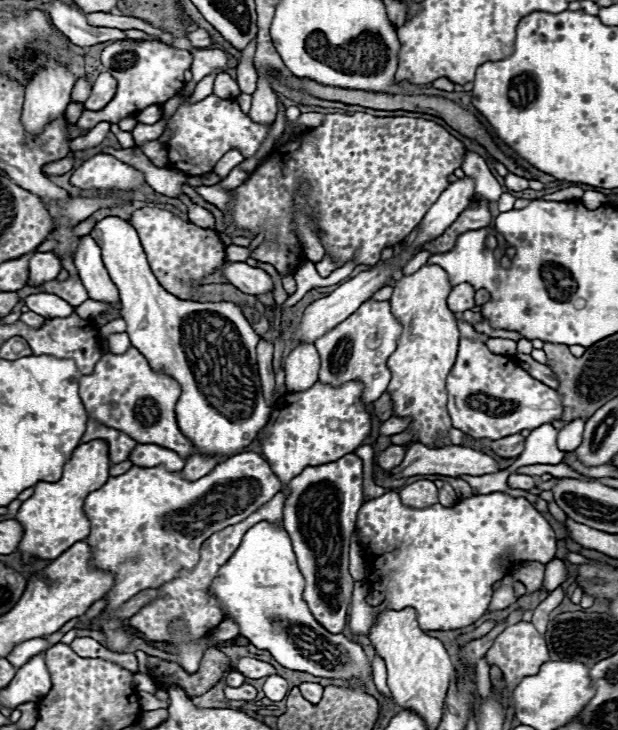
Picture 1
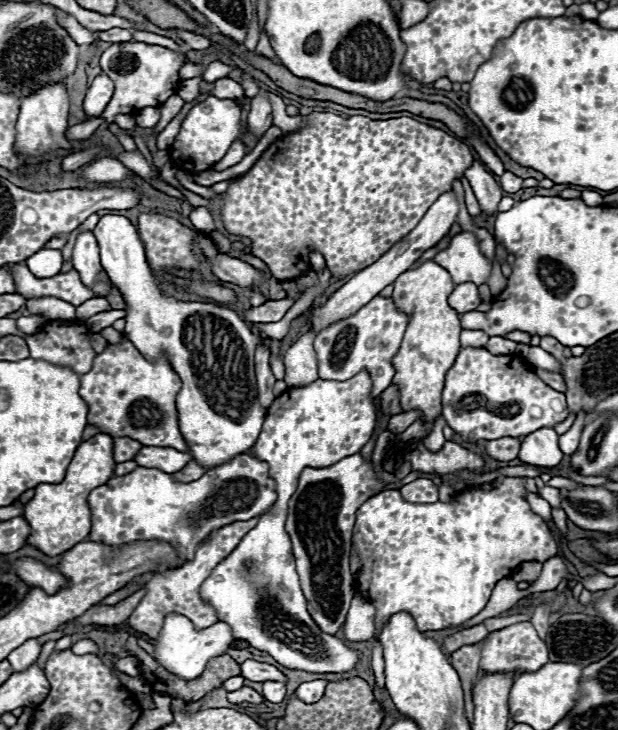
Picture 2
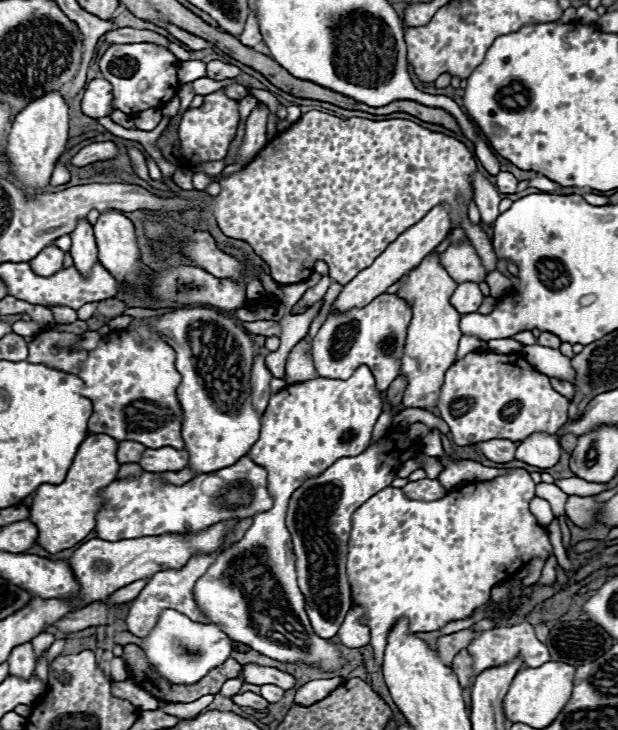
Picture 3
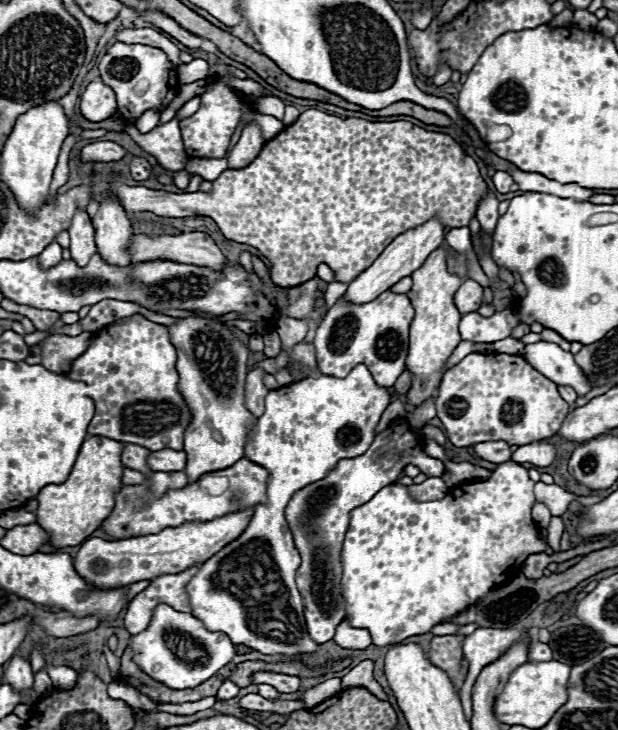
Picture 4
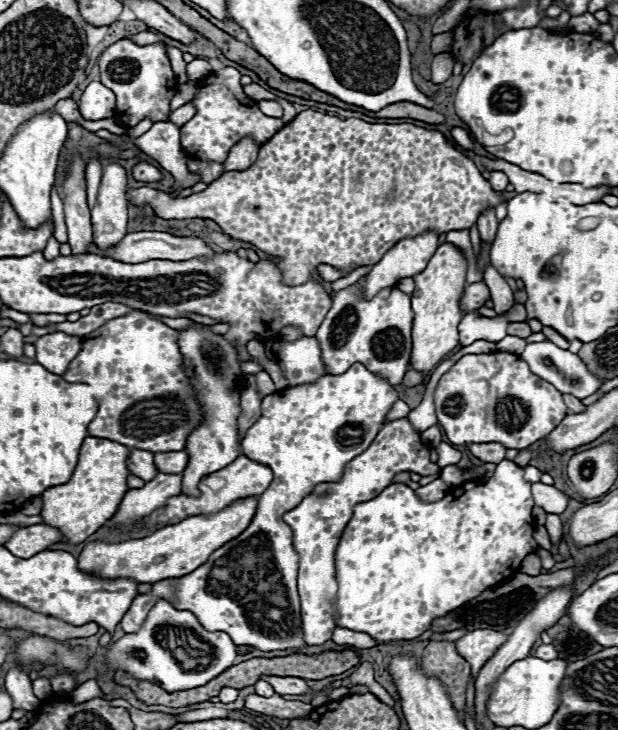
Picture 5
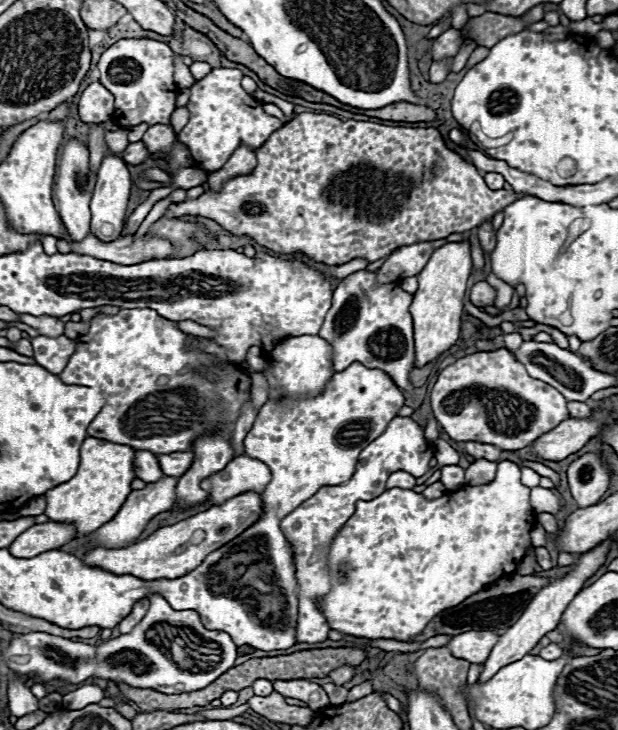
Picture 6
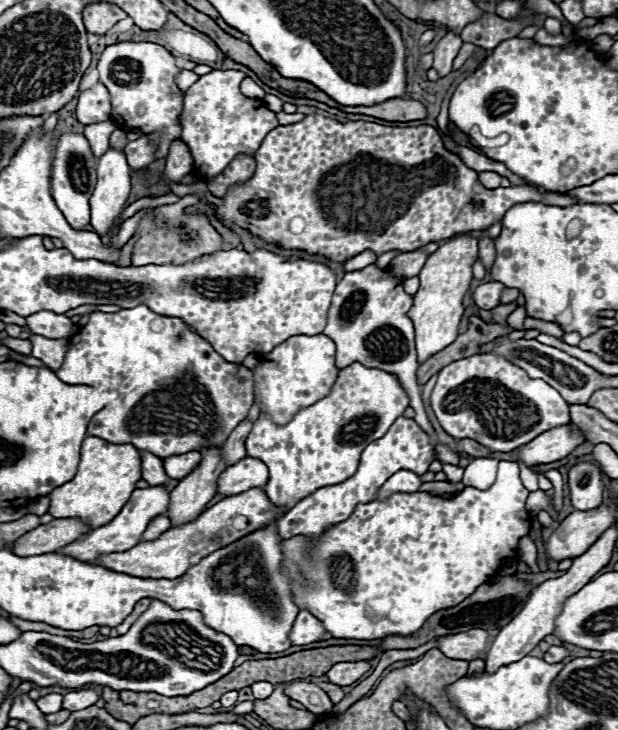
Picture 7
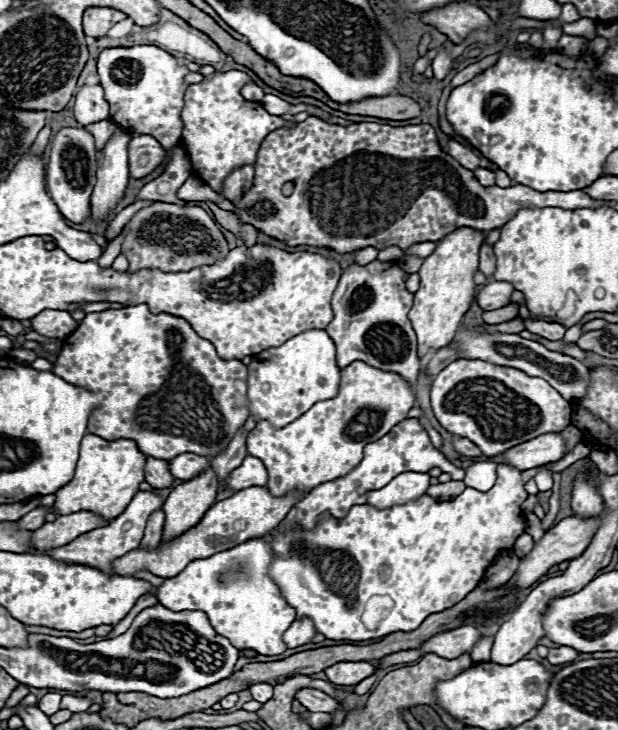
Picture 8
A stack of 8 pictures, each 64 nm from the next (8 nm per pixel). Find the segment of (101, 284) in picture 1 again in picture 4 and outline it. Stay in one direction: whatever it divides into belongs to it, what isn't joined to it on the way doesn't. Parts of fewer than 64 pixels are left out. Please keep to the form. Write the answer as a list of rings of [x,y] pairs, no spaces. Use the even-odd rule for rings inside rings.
[[[76,210],[76,214],[72,216],[68,234],[70,234],[72,260],[76,260],[78,266],[86,266],[90,256],[96,254],[94,228],[92,228],[92,222],[90,222],[90,216],[86,214],[86,210]]]

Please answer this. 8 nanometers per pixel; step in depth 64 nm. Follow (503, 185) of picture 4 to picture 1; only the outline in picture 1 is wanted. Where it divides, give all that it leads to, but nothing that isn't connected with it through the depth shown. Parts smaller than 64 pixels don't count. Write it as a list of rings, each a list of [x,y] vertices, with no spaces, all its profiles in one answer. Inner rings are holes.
[[[508,174],[508,176],[504,176],[504,186],[506,186],[510,192],[518,192],[518,190],[528,188],[528,180],[526,180],[526,178],[522,178],[522,176]]]

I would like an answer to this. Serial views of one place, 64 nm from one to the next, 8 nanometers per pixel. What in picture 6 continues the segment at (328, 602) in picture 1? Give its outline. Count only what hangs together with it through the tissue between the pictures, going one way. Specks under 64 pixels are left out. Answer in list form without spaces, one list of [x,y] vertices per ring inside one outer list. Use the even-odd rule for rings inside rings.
[[[396,416],[382,436],[378,436],[374,442],[370,442],[362,454],[358,456],[356,472],[346,484],[338,486],[322,486],[314,496],[304,500],[298,508],[294,508],[280,524],[284,530],[284,536],[294,548],[296,558],[296,578],[300,586],[300,614],[296,624],[296,640],[298,642],[324,642],[328,638],[328,622],[318,610],[316,602],[320,596],[328,594],[330,580],[326,570],[326,554],[328,546],[334,538],[334,534],[342,528],[342,524],[354,514],[354,506],[358,500],[376,498],[376,494],[382,494],[386,488],[388,474],[396,470],[408,470],[410,474],[424,476],[430,466],[430,458],[434,456],[430,442],[424,438],[424,428],[420,428],[412,418]],[[444,466],[440,480],[448,490],[458,490],[464,484],[464,470],[460,466]]]

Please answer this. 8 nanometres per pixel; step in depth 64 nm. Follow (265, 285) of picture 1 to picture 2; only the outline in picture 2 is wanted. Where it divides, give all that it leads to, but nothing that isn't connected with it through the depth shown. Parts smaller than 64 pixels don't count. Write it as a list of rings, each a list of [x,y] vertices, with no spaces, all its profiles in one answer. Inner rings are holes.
[[[218,252],[214,258],[206,258],[206,264],[210,266],[212,274],[222,280],[222,282],[232,282],[244,288],[252,288],[252,286],[260,286],[262,284],[262,274],[252,268],[250,264],[232,258],[228,254]]]

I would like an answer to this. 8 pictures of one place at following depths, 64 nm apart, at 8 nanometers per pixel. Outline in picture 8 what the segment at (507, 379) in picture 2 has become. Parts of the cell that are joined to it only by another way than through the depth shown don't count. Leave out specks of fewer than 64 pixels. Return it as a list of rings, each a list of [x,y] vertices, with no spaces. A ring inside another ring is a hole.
[[[454,360],[434,378],[430,396],[432,396],[432,410],[438,422],[454,436],[468,438],[470,442],[474,442],[484,456],[496,456],[540,434],[562,432],[570,424],[570,412],[572,412],[572,404],[564,400],[560,392],[554,390],[542,378],[532,378],[516,368],[496,366],[484,360]]]

